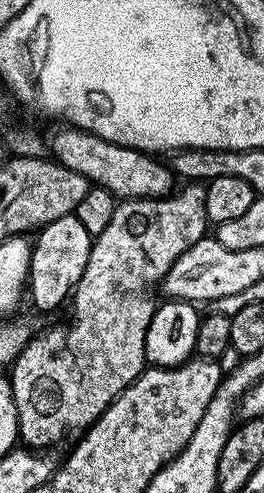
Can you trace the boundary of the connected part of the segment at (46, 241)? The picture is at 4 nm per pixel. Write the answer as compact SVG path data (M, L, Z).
M75 214L55 218L55 222L44 225L36 233L27 288L31 296L33 292L33 304L39 311L49 312L72 297L79 278L83 278L83 270L87 266L93 242L94 237L87 234L83 222L79 222Z

